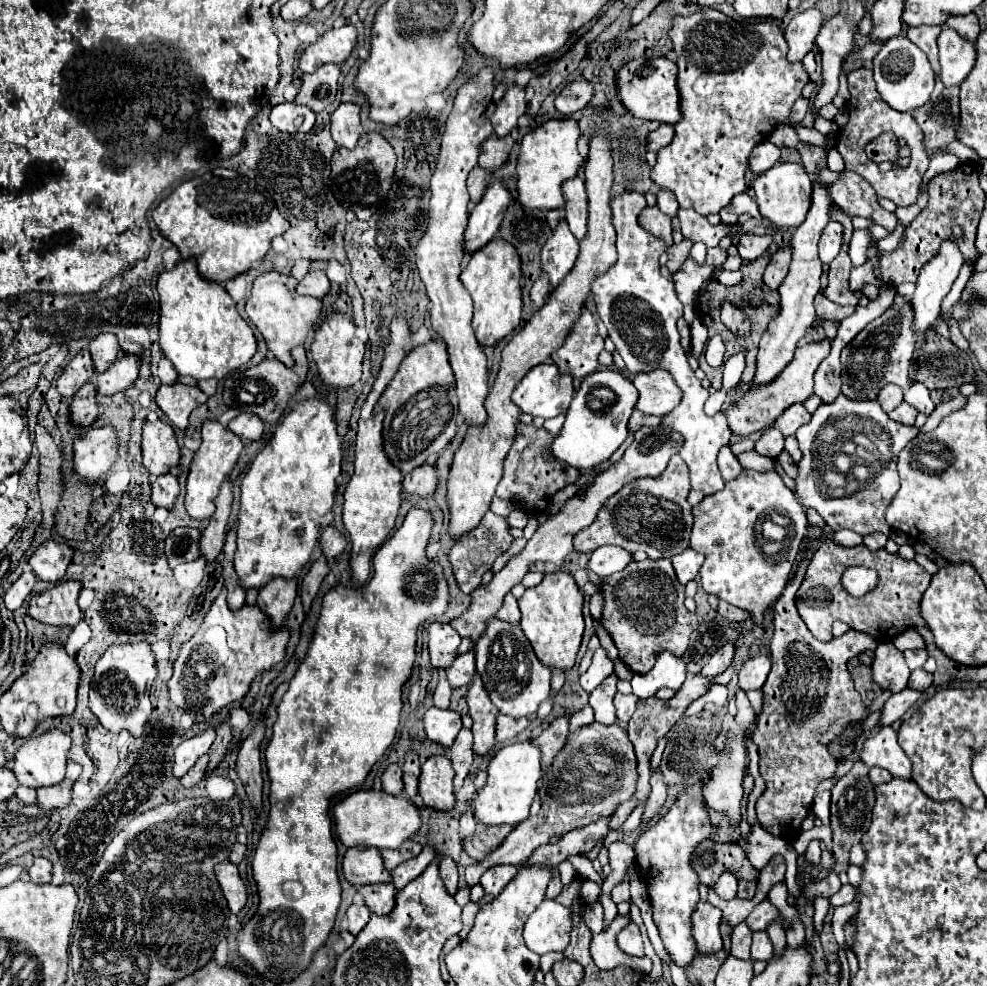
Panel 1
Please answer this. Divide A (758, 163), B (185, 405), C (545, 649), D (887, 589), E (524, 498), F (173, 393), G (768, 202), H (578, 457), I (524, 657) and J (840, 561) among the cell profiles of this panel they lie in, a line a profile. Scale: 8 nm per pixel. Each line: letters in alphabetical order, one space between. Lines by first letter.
A
B F
C
D J
E
G
H
I

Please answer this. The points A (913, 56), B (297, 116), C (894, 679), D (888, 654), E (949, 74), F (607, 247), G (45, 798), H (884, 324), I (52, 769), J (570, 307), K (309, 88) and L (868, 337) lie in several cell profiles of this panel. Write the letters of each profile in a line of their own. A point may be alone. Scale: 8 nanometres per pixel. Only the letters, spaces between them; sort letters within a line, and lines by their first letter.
A
B
C D
E
F J
G
H L
I
K

